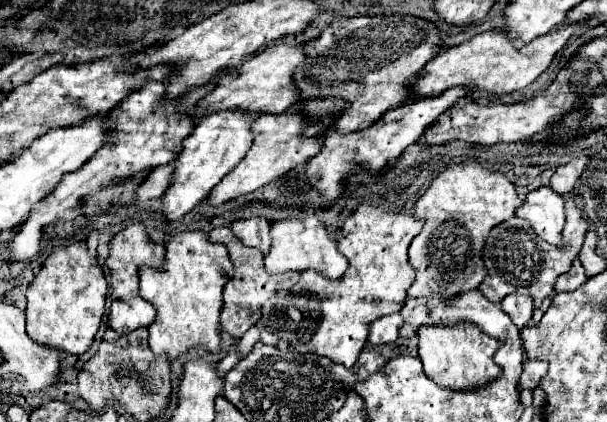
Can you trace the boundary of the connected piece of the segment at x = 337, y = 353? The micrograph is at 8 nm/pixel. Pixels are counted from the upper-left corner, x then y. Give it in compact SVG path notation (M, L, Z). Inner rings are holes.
M361 202L359 208L345 218L345 226L337 240L339 252L349 260L345 276L333 282L319 276L315 270L303 272L293 288L279 290L279 294L263 304L257 322L261 328L259 340L279 346L281 350L299 354L313 352L351 368L365 348L371 322L403 308L407 288L415 280L407 248L421 228L423 220L411 214L387 214L369 202Z

